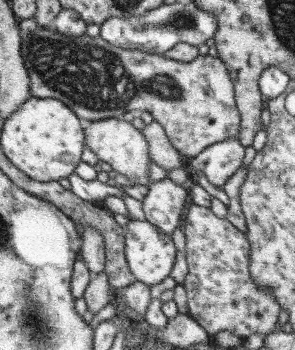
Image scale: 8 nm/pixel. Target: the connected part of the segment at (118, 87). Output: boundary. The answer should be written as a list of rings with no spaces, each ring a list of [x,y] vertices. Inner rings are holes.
[[[34,18],[18,20],[22,58],[27,66],[30,94],[34,98],[56,98],[66,103],[80,119],[104,120],[122,118],[126,112],[149,111],[159,122],[166,136],[179,153],[195,157],[215,142],[237,138],[241,129],[241,114],[235,103],[233,78],[222,60],[210,55],[198,55],[192,62],[178,62],[162,54],[141,50],[124,50],[106,42],[102,37],[68,37],[51,27],[38,27]]]

